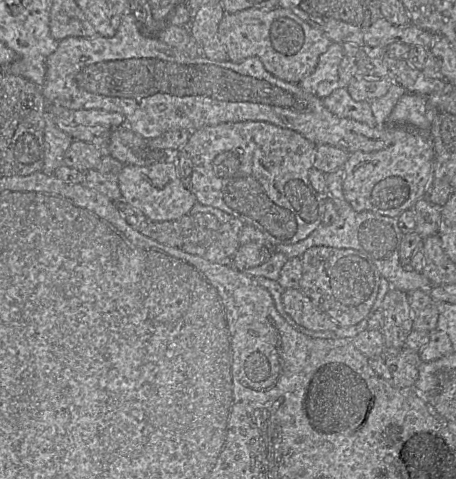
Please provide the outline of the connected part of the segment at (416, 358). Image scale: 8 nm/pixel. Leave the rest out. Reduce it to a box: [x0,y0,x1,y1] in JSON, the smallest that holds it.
[384,348,422,387]

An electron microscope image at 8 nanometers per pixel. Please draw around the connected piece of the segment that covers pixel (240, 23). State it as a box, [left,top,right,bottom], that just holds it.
[218,7,332,83]

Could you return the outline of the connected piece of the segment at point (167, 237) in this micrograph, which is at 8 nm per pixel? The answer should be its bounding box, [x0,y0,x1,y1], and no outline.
[113,199,220,256]

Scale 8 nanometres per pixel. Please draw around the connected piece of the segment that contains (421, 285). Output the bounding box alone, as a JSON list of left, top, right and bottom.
[241,200,433,339]

